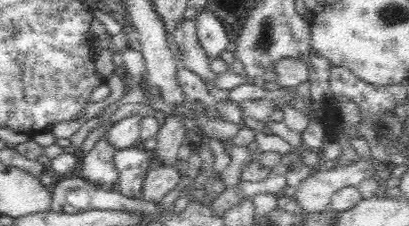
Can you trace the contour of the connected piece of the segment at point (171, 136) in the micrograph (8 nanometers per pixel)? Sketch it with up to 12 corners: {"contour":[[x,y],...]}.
{"contour":[[172,115],[157,131],[152,158],[173,165],[188,133],[183,116]]}

